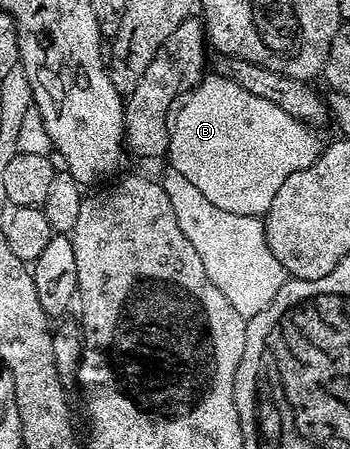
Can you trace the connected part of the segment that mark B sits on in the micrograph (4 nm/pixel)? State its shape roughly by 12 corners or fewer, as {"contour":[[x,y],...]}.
{"contour":[[209,73],[167,163],[218,209],[263,217],[323,143]]}

